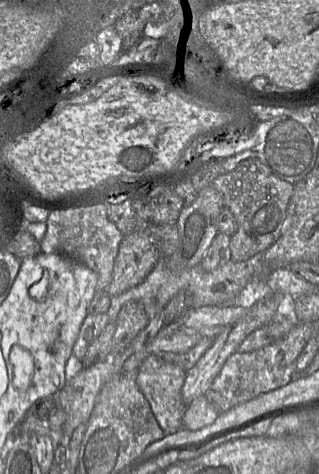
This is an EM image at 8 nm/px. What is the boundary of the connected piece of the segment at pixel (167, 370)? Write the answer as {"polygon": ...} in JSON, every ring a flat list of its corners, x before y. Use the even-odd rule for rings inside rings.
{"polygon":[[148,355,138,370,137,385,166,435,175,434,183,428,183,417,188,407,182,397,182,388,186,376,185,370,164,360,160,355]]}

